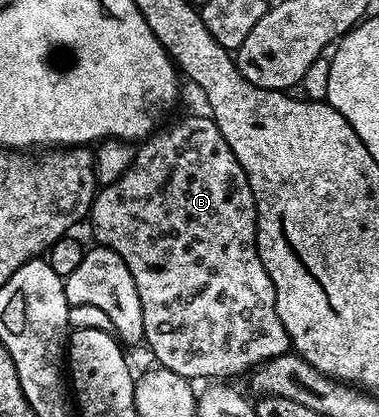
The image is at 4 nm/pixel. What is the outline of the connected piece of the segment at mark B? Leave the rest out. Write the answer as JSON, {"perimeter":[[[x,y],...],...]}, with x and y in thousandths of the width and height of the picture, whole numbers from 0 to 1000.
{"perimeter":[[[488,281],[454,295],[441,312],[420,309],[367,348],[375,353],[361,353],[348,393],[327,412],[327,422],[317,422],[317,432],[296,441],[269,446],[251,465],[248,487],[237,492],[232,535],[248,549],[245,578],[306,604],[306,614],[317,614],[317,624],[338,633],[348,671],[359,671],[359,700],[369,700],[369,739],[380,739],[380,820],[383,827],[396,827],[396,839],[417,866],[409,871],[425,885],[464,892],[493,911],[607,911],[615,897],[646,899],[710,859],[757,847],[768,837],[765,808],[728,748],[723,683],[681,612],[681,504],[670,496],[670,463],[654,441],[654,422],[644,403],[633,403],[612,355],[602,355],[602,336],[591,336],[562,283]]]}

